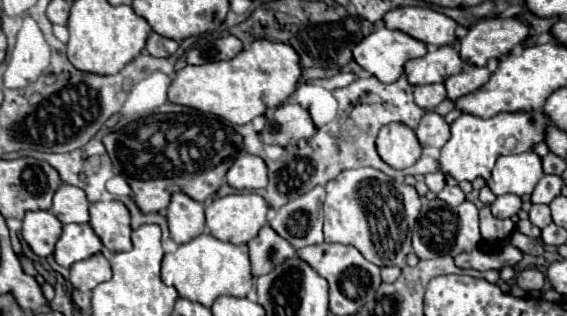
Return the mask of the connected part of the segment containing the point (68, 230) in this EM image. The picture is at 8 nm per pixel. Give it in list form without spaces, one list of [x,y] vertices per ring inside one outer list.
[[[67,224],[55,244],[55,262],[69,268],[71,264],[97,254],[103,248],[89,224]]]

